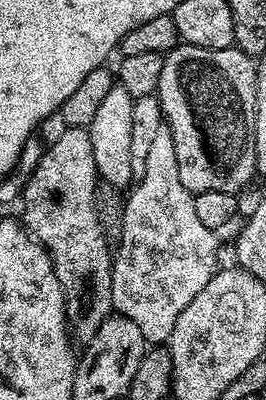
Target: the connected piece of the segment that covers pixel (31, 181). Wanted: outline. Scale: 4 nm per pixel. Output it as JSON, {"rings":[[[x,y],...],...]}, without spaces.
{"rings":[[[69,126],[54,143],[47,144],[43,151],[41,159],[33,168],[32,173],[27,176],[22,186],[22,202],[24,200],[24,218],[22,217],[22,225],[52,257],[52,267],[58,276],[58,284],[62,284],[62,292],[64,293],[64,314],[68,318],[68,329],[73,339],[79,340],[81,343],[87,344],[98,332],[98,328],[102,328],[102,324],[108,319],[108,315],[113,313],[112,308],[112,259],[113,251],[110,249],[110,243],[106,240],[106,236],[102,236],[102,228],[98,228],[98,216],[94,216],[94,192],[98,175],[96,165],[94,164],[94,144],[90,144],[90,136],[87,129],[83,126]]]}

